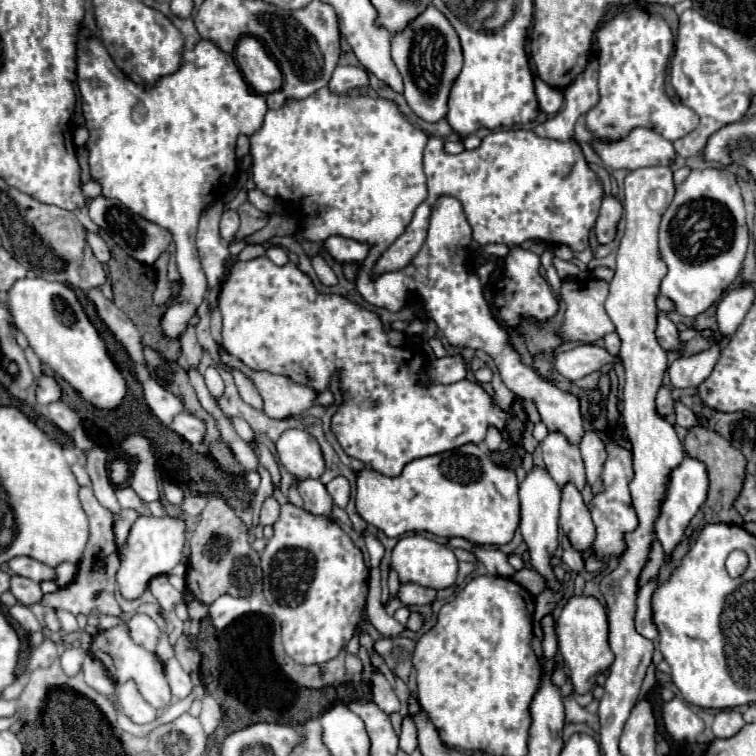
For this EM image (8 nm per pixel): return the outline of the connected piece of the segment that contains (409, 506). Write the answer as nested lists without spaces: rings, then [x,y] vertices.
[[[466,443],[454,451],[446,451],[440,455],[414,459],[396,479],[380,475],[372,469],[364,469],[358,473],[356,485],[358,513],[370,525],[382,529],[388,537],[400,537],[410,531],[428,531],[440,537],[462,537],[474,545],[506,545],[512,541],[520,525],[519,487],[514,469],[496,465],[490,455],[474,443]]]

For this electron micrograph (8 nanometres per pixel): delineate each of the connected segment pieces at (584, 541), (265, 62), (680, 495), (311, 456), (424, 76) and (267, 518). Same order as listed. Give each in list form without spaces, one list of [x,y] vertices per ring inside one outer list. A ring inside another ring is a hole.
[[[566,483],[562,487],[562,503],[560,503],[560,527],[572,541],[578,551],[590,549],[596,531],[590,519],[590,511],[582,501],[580,491],[574,483]]]
[[[242,37],[236,45],[236,65],[244,75],[244,81],[258,95],[274,93],[282,87],[282,75],[278,65],[270,59],[258,39]]]
[[[684,453],[682,463],[670,471],[668,487],[664,493],[664,503],[660,505],[660,515],[656,517],[656,537],[660,539],[660,543],[666,551],[666,559],[670,557],[672,549],[682,541],[686,525],[696,515],[700,505],[706,501],[706,493],[708,493],[708,475],[706,475],[704,463],[700,463],[698,459],[692,459],[688,453]]]
[[[286,429],[280,435],[280,439],[276,441],[276,449],[278,449],[278,455],[280,455],[282,465],[292,473],[292,477],[296,481],[308,479],[308,477],[318,479],[324,473],[324,457],[322,457],[320,445],[316,443],[316,437],[314,435],[308,435],[304,429]]]
[[[428,5],[404,31],[392,35],[392,61],[404,79],[404,97],[408,107],[424,121],[436,123],[448,115],[448,95],[452,83],[462,69],[460,39],[450,21],[434,7]]]
[[[268,497],[264,503],[262,503],[262,509],[260,509],[260,523],[262,525],[274,525],[276,519],[280,515],[280,505],[274,497]]]

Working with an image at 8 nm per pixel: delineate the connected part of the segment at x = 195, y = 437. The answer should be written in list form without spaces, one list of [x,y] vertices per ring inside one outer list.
[[[180,413],[176,415],[176,419],[170,425],[172,431],[176,431],[180,437],[184,437],[186,441],[194,443],[202,443],[204,435],[206,435],[206,423],[202,419],[198,419],[192,413]]]

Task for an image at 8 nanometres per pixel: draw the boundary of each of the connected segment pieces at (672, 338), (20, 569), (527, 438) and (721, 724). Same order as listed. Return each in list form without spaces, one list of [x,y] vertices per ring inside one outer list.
[[[658,311],[658,317],[656,317],[656,339],[662,345],[662,349],[666,349],[666,351],[684,347],[678,341],[678,329],[676,329],[676,325],[662,311]]]
[[[16,557],[12,559],[10,563],[10,569],[20,575],[20,577],[28,577],[32,581],[52,581],[56,577],[56,571],[54,567],[48,567],[36,559],[30,559],[30,557]]]
[[[527,421],[526,429],[522,437],[523,448],[528,453],[533,453],[534,449],[538,446],[538,443],[540,443],[538,440],[534,439],[532,435],[533,426],[534,425],[530,421]]]
[[[728,709],[728,711],[718,711],[716,719],[712,723],[712,731],[716,737],[732,737],[744,727],[744,719],[738,711]]]

